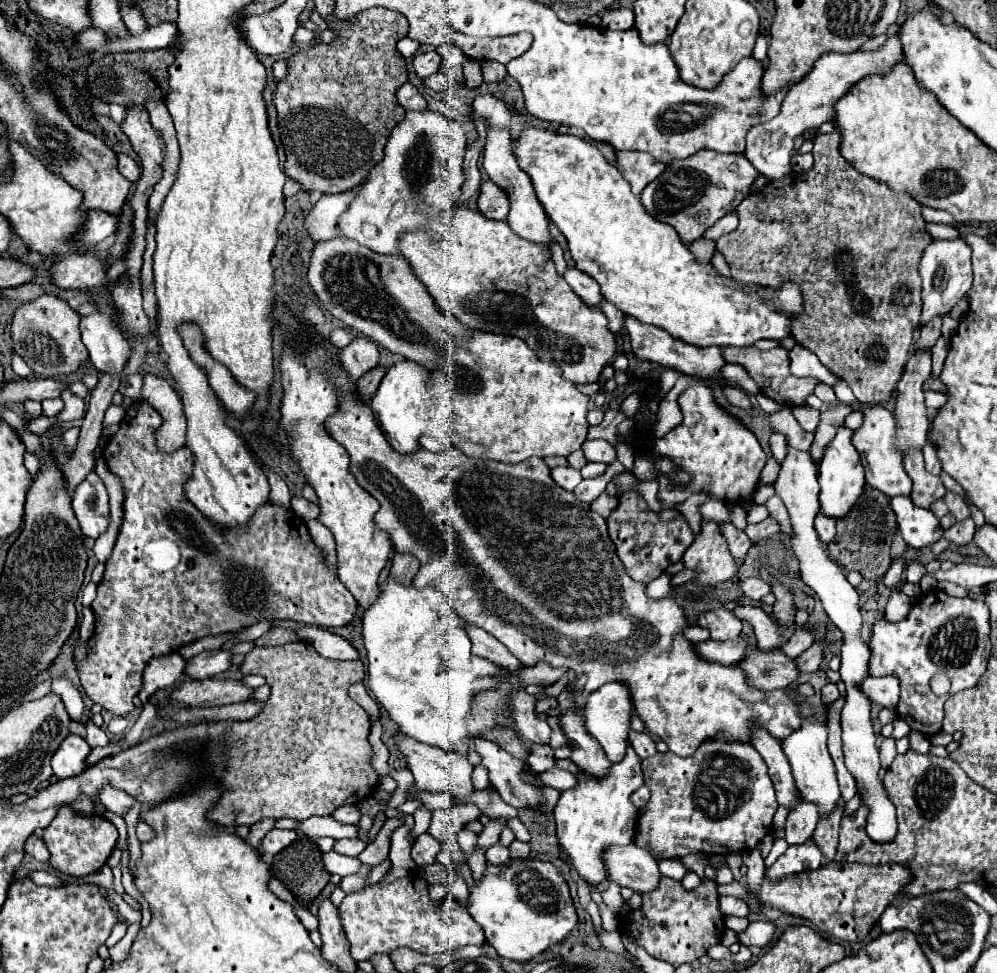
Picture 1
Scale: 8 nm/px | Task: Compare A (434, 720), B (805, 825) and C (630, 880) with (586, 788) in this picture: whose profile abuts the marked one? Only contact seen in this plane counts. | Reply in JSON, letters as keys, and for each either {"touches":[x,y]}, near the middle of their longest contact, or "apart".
{"A":"apart","B":"apart","C":{"touches":[603,858]}}

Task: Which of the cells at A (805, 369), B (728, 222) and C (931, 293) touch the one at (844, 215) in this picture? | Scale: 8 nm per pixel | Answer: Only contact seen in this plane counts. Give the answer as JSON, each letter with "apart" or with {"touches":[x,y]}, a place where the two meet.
{"A":{"touches":[819,360]},"B":{"touches":[734,229]},"C":{"touches":[921,282]}}

